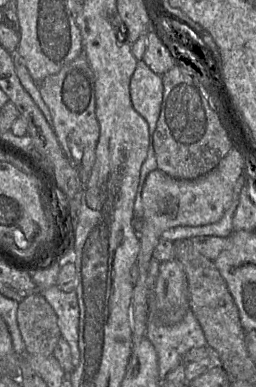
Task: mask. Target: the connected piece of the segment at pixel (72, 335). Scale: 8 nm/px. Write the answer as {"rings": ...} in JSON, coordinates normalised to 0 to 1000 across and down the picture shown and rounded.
{"rings":[[[207,736],[164,752],[184,780],[211,798],[238,871],[246,871],[273,897],[277,935],[289,948],[309,938],[309,788],[297,752],[254,755],[223,736]]]}

